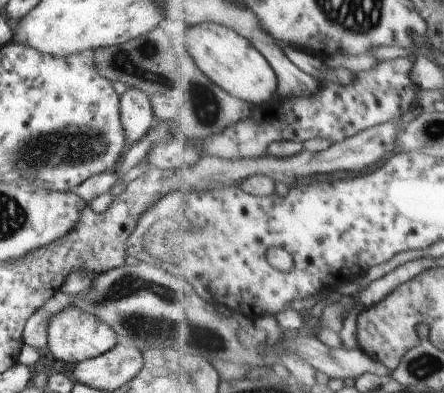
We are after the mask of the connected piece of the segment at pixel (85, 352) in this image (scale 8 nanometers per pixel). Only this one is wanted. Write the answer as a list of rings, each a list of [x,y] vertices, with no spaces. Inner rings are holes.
[[[66,307],[60,313],[50,317],[48,323],[48,349],[50,349],[55,360],[76,365],[86,359],[100,357],[110,351],[118,343],[118,335],[114,329],[110,329],[108,323],[100,321],[94,315],[84,313],[78,307]]]

